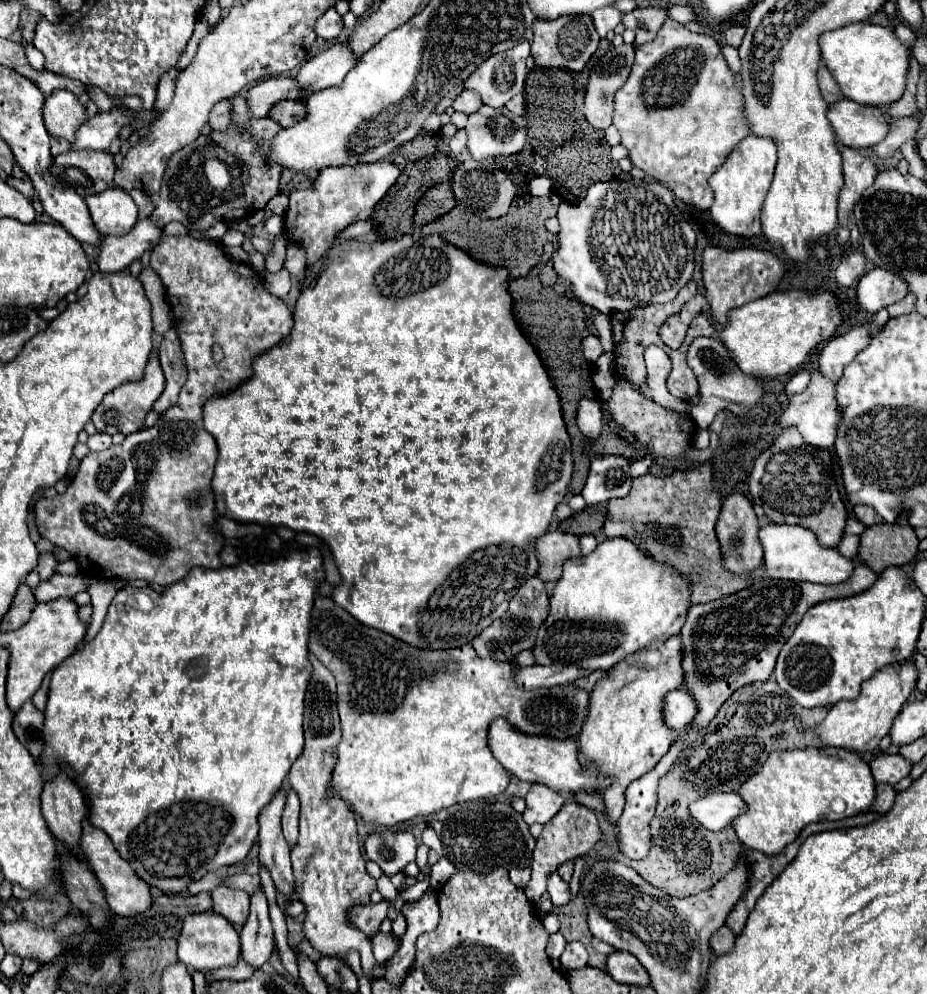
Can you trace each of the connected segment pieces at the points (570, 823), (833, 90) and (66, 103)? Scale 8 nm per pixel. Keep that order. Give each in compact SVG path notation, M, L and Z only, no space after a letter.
M570 801L564 803L558 815L554 815L552 821L544 825L544 831L536 841L534 855L532 855L531 878L524 889L527 898L532 903L537 903L547 891L547 879L558 869L558 865L564 861L572 861L580 855L586 855L600 841L600 837L602 831L598 825L598 817L592 809Z
M820 63L818 67L818 83L820 83L820 93L826 103L836 103L840 99L840 89L836 81L832 79L830 71L824 67L824 63Z
M60 89L60 91L52 91L46 97L46 101L44 101L44 125L46 125L50 137L62 137L62 139L66 139L66 141L72 143L76 129L84 121L86 121L86 107L80 105L80 101L78 101L78 97L74 93Z

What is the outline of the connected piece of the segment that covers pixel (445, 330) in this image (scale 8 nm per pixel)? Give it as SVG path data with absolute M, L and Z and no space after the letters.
M404 235L402 239L388 239L388 241L376 241L376 243L360 243L360 241L342 241L334 249L330 249L326 257L326 267L320 273L318 281L314 287L306 287L294 307L294 327L288 337L284 337L278 345L272 349L260 353L252 361L252 375L244 383L240 383L236 389L230 389L228 393L216 393L212 399L206 401L204 405L204 427L206 431L216 439L218 443L218 461L216 461L216 473L210 483L210 489L216 499L216 513L222 517L230 517L238 523L260 523L260 525L270 525L270 527L290 527L294 531L306 531L312 533L328 543L332 549L336 567L340 571L342 581L334 587L332 599L336 605L352 613L360 623L380 629L396 639L402 639L404 643L418 647L418 649L454 649L470 643L476 635L480 635L488 625L492 625L494 619L498 619L506 609L508 603L514 599L518 593L518 587L528 581L530 577L536 575L538 561L534 555L534 543L540 535L548 531L548 525L552 523L554 509L556 505L566 497L568 493L568 483L572 477L572 445L570 437L566 433L564 421L562 421L562 409L560 409L560 399L556 389L552 387L548 373L544 371L544 365L540 363L540 357L536 351L530 347L530 343L520 335L520 329L516 327L516 321L512 319L512 299L506 291L508 287L508 271L492 271L492 267L480 267L474 259L468 259L464 251L456 251L454 247L448 247L438 235L434 237L424 237L424 243L416 243L412 235Z

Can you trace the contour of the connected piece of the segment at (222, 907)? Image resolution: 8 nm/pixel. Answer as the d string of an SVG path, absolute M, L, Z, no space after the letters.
M228 887L212 891L212 911L226 917L232 925L244 925L250 913L250 895Z

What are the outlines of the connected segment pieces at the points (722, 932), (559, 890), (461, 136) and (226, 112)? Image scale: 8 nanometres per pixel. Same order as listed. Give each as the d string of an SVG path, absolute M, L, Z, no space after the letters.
M720 927L718 933L712 935L710 945L712 945L714 955L726 955L726 953L732 951L732 947L734 947L734 935L732 935L726 927Z
M554 873L550 879L548 879L548 893L552 897L552 903L556 907L562 907L562 905L568 905L570 903L570 887L566 881L562 881L558 877L558 873Z
M461 129L449 140L450 153L454 158L458 158L466 149L467 135L466 131Z
M220 101L210 111L210 127L212 129L228 129L230 125L230 101Z

